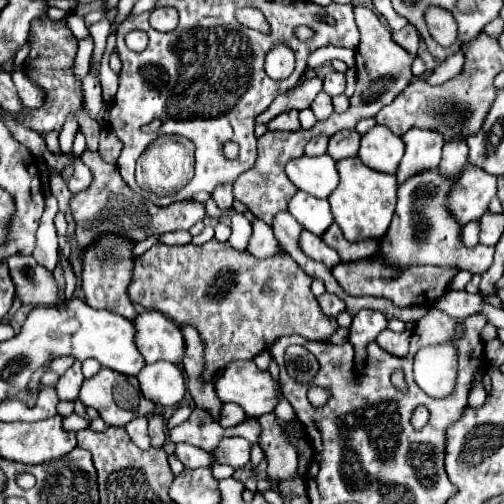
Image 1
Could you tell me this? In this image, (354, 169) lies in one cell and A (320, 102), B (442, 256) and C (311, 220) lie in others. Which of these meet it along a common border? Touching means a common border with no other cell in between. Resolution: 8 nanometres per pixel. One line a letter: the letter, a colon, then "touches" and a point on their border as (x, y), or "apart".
A: apart
B: touches (393, 214)
C: touches (330, 209)

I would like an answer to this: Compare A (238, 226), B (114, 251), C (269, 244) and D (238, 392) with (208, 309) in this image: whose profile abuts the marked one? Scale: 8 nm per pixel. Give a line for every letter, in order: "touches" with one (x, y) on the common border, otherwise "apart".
A: touches (239, 250)
B: touches (130, 282)
C: touches (264, 257)
D: touches (235, 360)

